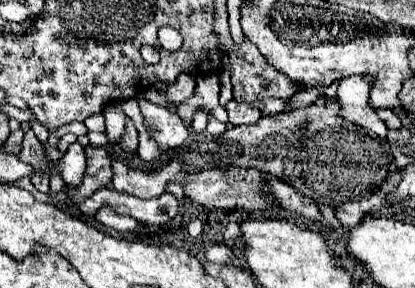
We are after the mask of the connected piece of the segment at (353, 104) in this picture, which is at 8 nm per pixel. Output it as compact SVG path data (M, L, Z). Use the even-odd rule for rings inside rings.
M348 76L340 80L338 86L338 102L342 104L340 116L352 124L358 124L366 128L368 132L374 132L376 136L384 138L388 128L386 124L376 116L376 110L368 104L370 100L370 88L374 78L372 76Z

